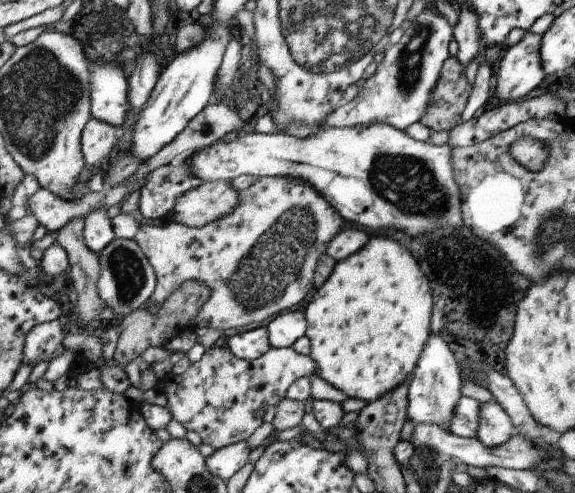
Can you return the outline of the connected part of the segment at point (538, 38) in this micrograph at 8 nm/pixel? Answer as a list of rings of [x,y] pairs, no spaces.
[[[527,33],[517,45],[506,49],[495,77],[493,96],[501,101],[525,99],[543,83],[546,73],[541,43],[543,35]]]

